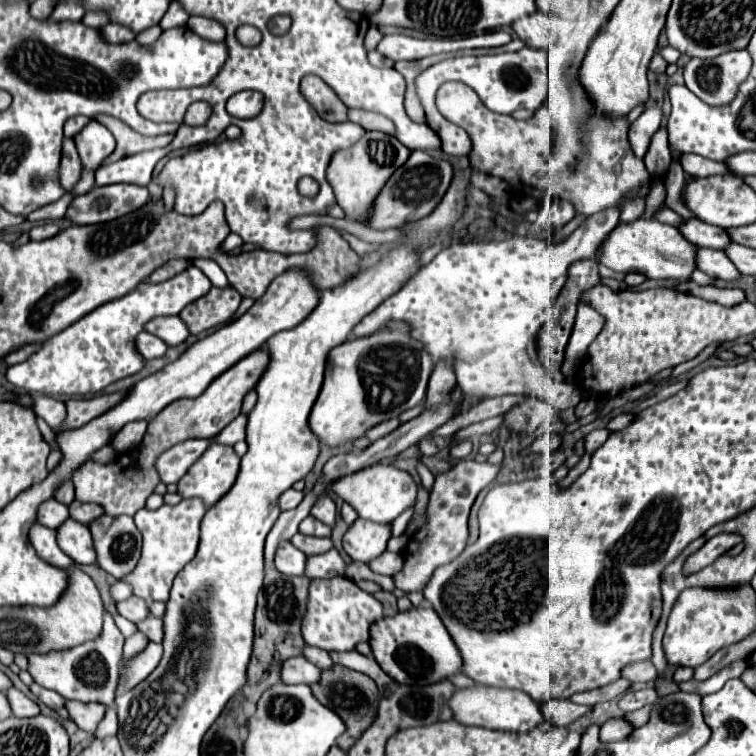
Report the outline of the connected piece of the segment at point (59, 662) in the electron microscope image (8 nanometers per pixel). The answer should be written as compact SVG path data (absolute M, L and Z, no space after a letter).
M105 613L105 625L99 641L87 641L83 645L71 647L63 653L47 653L47 655L31 655L29 657L29 673L34 682L57 691L63 697L75 701L101 701L109 705L115 699L115 689L121 671L121 655L123 655L123 635L117 629L113 617Z

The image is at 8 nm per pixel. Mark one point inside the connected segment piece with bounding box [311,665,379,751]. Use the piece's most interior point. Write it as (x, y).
(354, 697)

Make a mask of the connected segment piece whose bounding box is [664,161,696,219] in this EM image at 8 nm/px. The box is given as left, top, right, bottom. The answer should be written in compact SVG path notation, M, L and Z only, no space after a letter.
M672 161L666 173L669 174L666 174L664 179L666 181L664 182L666 188L665 204L684 219L695 218L694 213L680 202L681 189L685 181L685 172L681 163Z

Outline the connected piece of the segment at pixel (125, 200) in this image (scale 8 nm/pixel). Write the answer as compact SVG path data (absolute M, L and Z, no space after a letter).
M105 185L93 187L89 193L75 197L67 209L67 219L75 225L91 225L119 219L147 205L149 189L139 185Z

